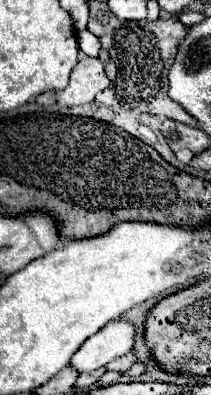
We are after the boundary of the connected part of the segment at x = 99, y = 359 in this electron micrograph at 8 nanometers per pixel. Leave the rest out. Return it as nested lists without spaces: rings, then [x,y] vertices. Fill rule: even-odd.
[[[122,318],[114,320],[80,346],[80,352],[76,352],[70,364],[78,372],[92,372],[96,368],[102,368],[114,358],[128,354],[134,346],[134,336],[136,328],[132,322]]]

